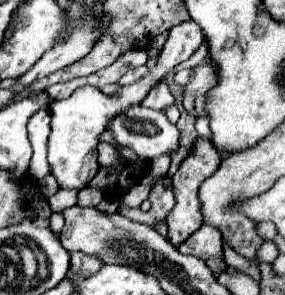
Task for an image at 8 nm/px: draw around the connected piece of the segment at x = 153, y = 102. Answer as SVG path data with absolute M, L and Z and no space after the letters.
M164 81L159 82L144 98L141 105L157 111L163 111L173 105L175 98L168 91L167 84Z

